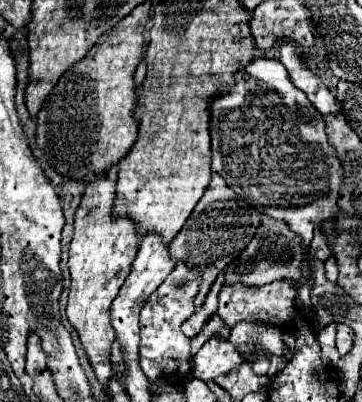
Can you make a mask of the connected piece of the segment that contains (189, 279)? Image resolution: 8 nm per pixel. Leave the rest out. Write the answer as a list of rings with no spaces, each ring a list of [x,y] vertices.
[[[178,263],[164,283],[148,297],[140,311],[140,363],[150,383],[166,379],[180,382],[192,369],[190,339],[182,333],[180,325],[194,313],[194,295],[198,289],[198,277],[184,265]]]

